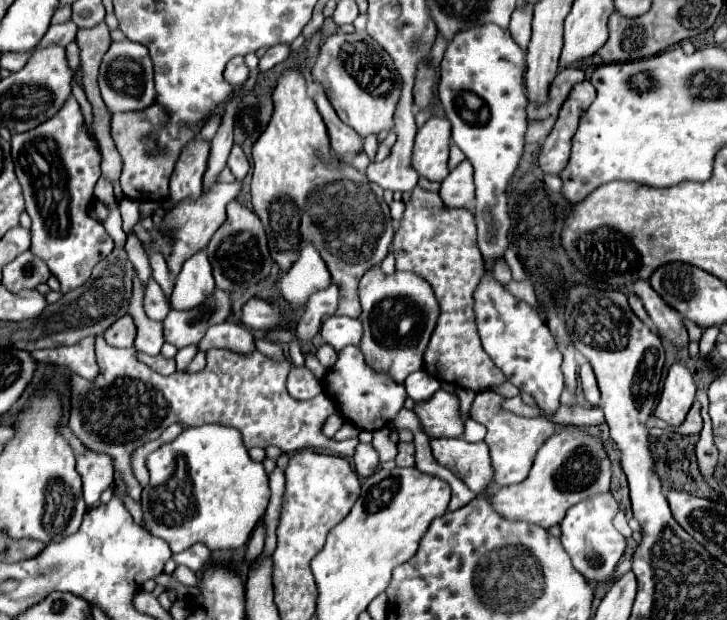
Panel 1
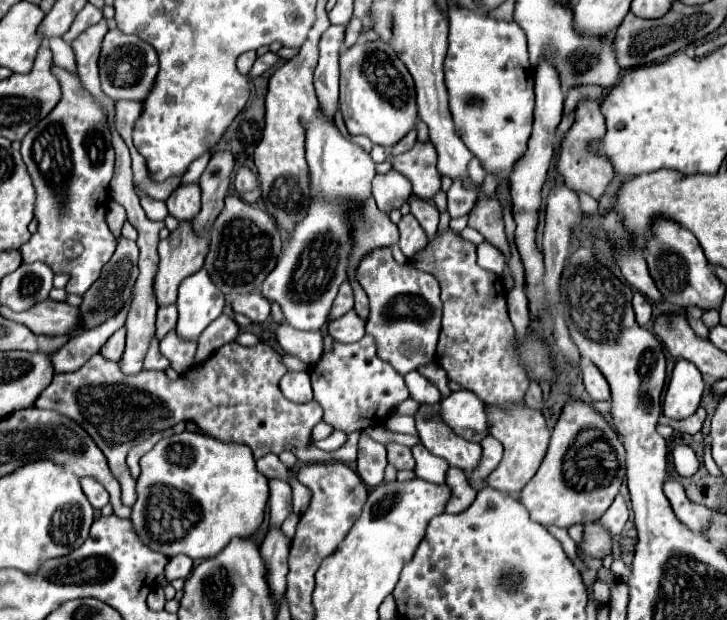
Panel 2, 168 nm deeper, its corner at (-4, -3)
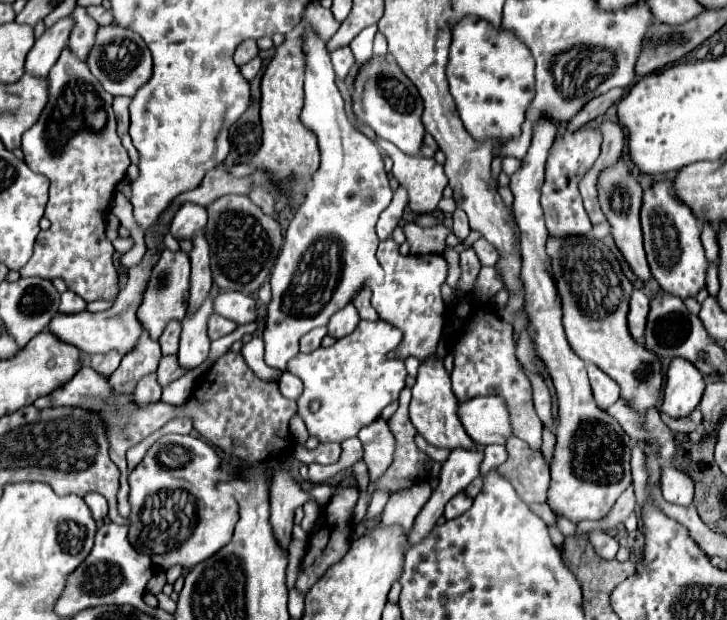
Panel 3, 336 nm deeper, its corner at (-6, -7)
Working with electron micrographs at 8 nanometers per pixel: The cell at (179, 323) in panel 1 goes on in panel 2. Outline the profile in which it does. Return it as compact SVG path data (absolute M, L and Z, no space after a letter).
M168 331L166 337L160 341L160 351L164 357L170 359L172 369L184 373L194 365L196 341L182 341L182 337L178 337L174 331Z

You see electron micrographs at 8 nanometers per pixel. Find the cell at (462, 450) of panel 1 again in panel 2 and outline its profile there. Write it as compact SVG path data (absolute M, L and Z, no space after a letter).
M420 405L416 413L416 429L422 445L436 457L448 461L450 467L474 471L482 459L482 447L458 437L438 415L440 405Z

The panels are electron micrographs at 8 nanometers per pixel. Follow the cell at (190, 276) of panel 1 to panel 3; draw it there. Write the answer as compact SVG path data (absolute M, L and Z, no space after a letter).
M208 297L194 315L184 317L182 321L178 363L186 371L192 371L198 365L202 365L210 353L210 339L206 333L206 321L210 315L212 315L212 299Z

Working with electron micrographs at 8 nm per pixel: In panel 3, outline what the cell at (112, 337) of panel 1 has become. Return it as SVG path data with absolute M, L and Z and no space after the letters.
M110 351L110 353L106 353L106 355L92 355L90 359L92 359L90 367L92 367L94 371L98 371L100 375L108 377L108 375L112 375L112 373L118 369L122 357L120 357L116 351Z

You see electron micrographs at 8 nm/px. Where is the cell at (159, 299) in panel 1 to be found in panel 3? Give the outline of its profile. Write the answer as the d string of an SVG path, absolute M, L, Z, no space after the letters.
M170 321L168 327L164 329L162 337L160 337L160 347L164 355L176 355L178 353L178 341L180 341L180 331L182 325L180 321Z

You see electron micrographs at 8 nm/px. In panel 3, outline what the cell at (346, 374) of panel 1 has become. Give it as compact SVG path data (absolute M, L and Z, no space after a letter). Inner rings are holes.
M360 321L354 333L338 339L332 347L316 349L314 353L300 353L290 361L288 371L298 375L304 391L298 397L298 415L304 419L306 429L320 443L342 443L356 437L358 431L376 421L382 409L396 401L406 385L404 359L386 359L388 351L396 351L402 341L402 331L386 321ZM320 399L322 407L312 413L308 403Z

